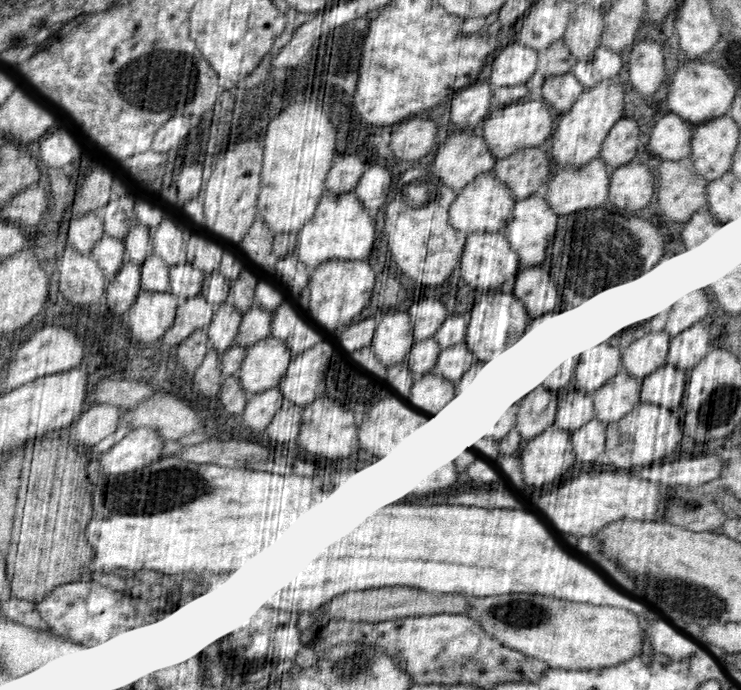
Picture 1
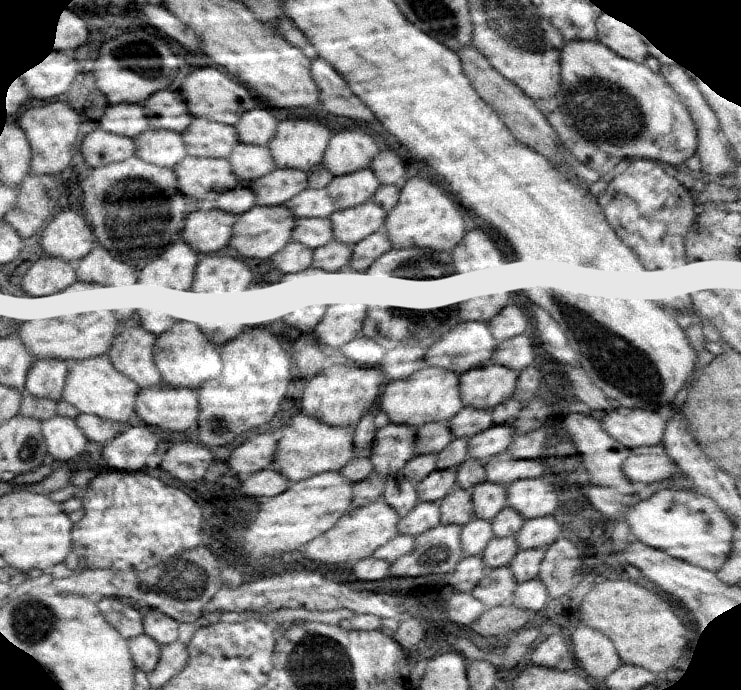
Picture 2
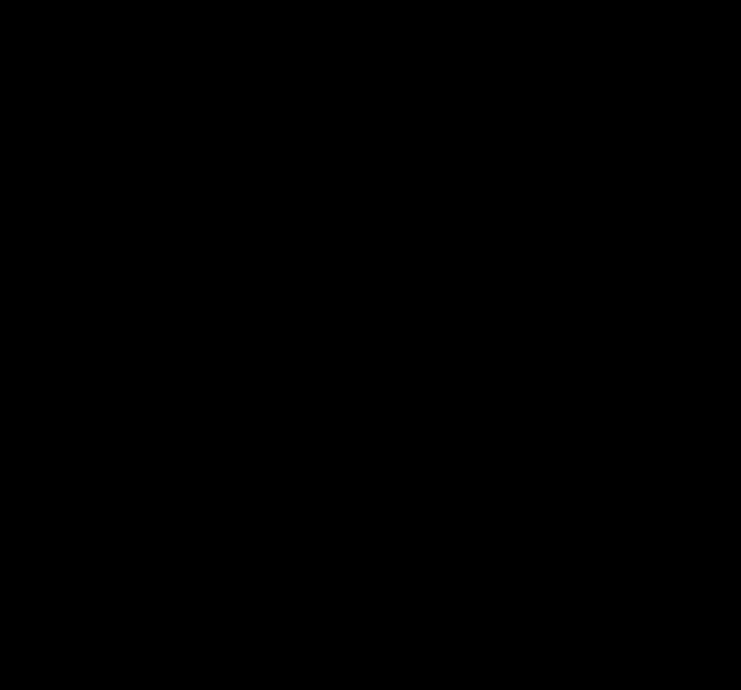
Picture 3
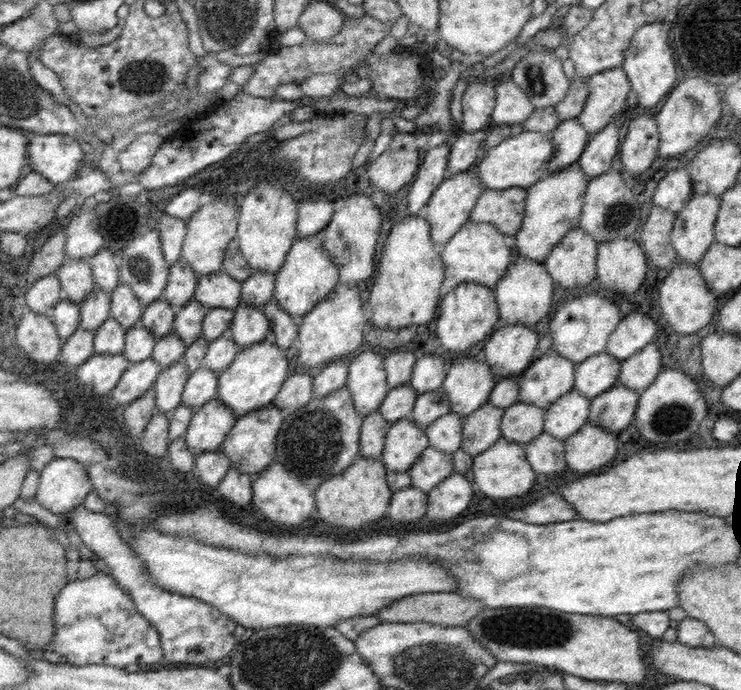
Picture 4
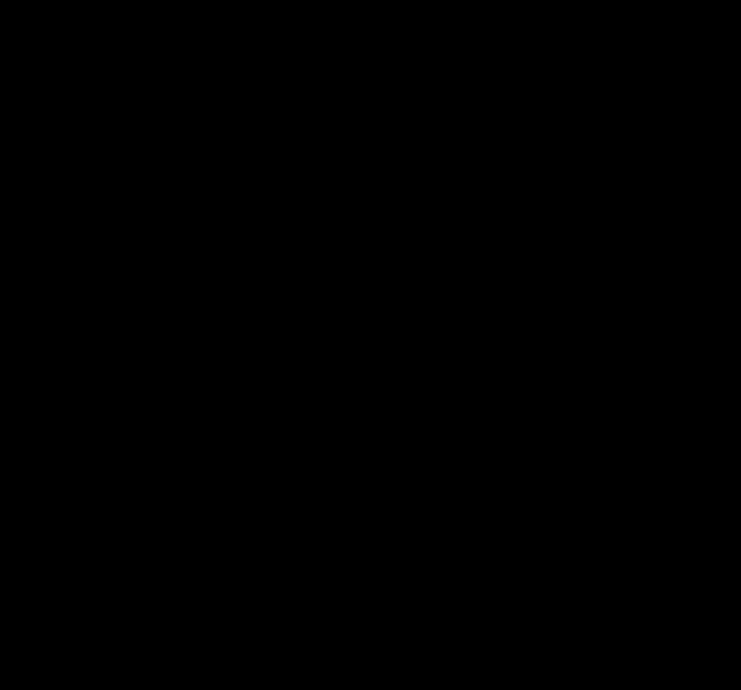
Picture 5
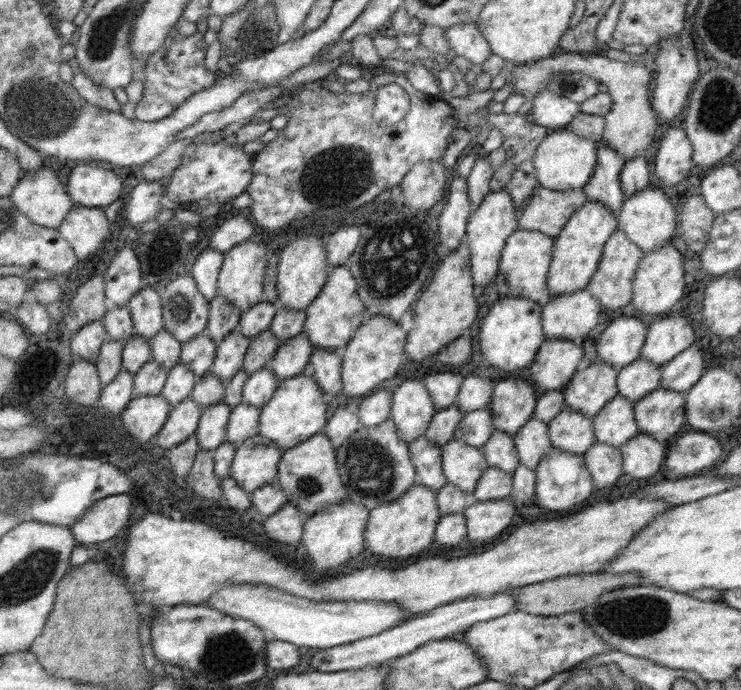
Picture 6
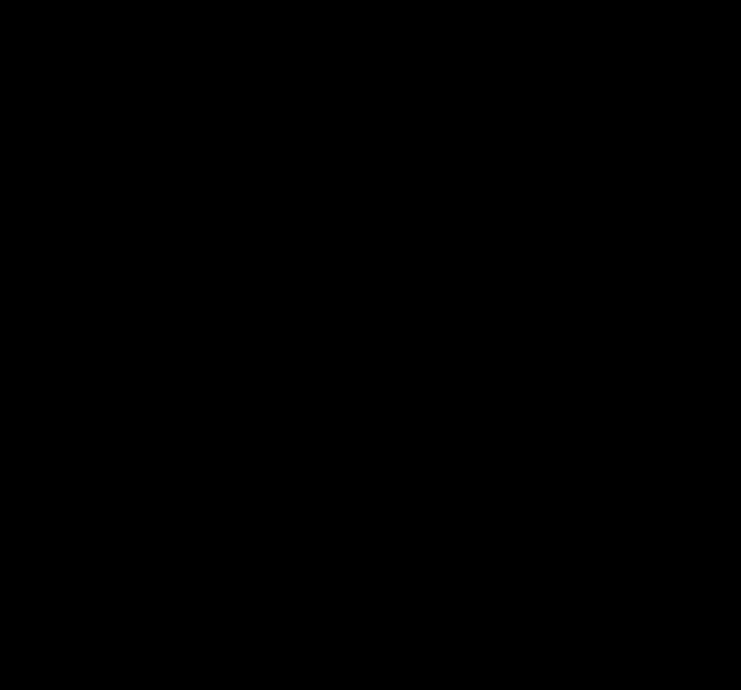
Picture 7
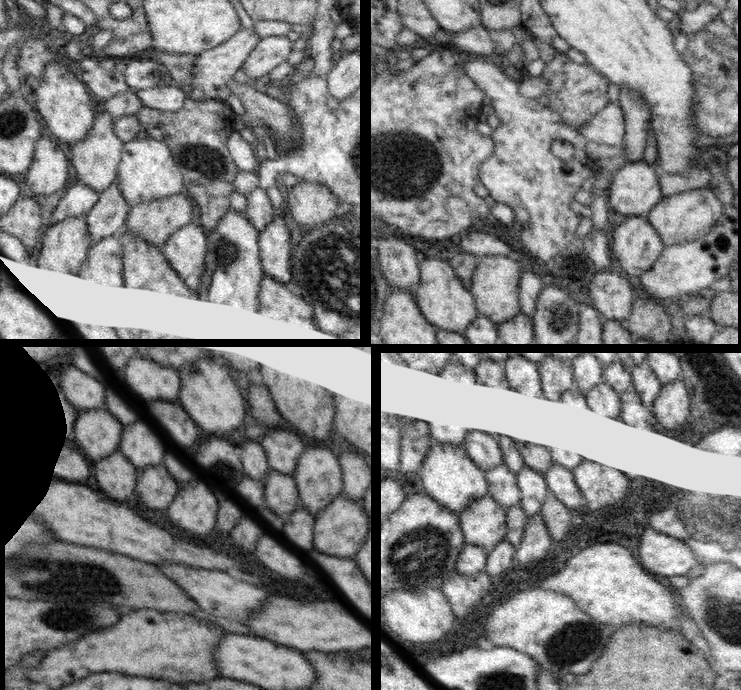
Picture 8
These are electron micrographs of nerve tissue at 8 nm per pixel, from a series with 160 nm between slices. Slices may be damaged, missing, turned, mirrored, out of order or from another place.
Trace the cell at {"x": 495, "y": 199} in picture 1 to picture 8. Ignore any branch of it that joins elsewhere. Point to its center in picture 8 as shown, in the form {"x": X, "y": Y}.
{"x": 184, "y": 250}

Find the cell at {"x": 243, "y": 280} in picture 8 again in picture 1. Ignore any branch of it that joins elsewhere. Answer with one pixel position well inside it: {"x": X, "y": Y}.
{"x": 463, "y": 156}

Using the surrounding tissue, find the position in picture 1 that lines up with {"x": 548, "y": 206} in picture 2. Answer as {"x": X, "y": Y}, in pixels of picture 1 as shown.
{"x": 337, "y": 563}

